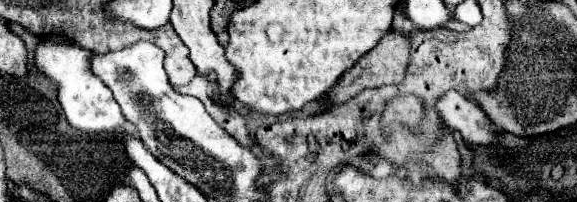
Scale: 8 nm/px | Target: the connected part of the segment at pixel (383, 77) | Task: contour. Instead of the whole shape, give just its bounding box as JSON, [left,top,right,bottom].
[326,27,410,109]

